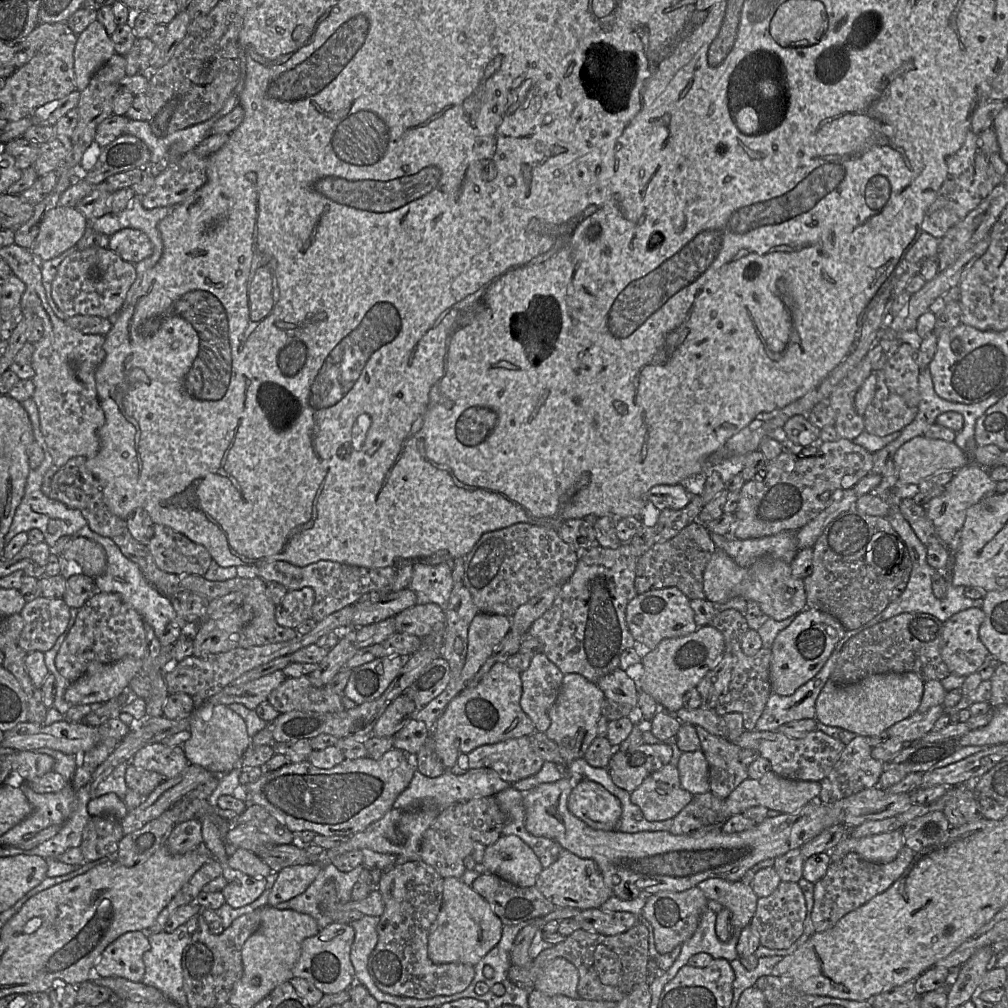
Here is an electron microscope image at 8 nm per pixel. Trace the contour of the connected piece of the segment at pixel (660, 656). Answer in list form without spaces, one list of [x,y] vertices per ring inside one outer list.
[[[712,626],[698,628],[694,633],[669,638],[642,658],[643,673],[637,685],[640,691],[651,695],[659,708],[675,714],[684,707],[683,697],[691,688],[695,688],[701,679],[720,662],[725,651],[724,637]]]

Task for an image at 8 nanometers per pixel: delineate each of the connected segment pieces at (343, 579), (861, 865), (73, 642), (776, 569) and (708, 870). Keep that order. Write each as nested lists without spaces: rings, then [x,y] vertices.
[[[321,560],[305,567],[298,567],[286,561],[276,561],[262,564],[258,567],[257,576],[268,582],[277,582],[288,591],[312,588],[315,600],[311,618],[316,622],[342,608],[358,602],[370,592],[389,592],[389,587],[397,574],[397,567],[365,568],[346,565],[329,560]]]
[[[904,845],[897,857],[888,863],[871,862],[857,853],[848,853],[842,859],[831,862],[824,877],[814,884],[812,921],[815,932],[832,928],[843,916],[887,890],[903,874],[915,854]]]
[[[96,591],[79,609],[76,621],[55,658],[59,674],[69,683],[79,679],[92,662],[109,664],[131,656],[143,659],[147,637],[142,616],[118,594]]]
[[[721,549],[715,550],[703,574],[706,599],[712,603],[725,603],[735,597],[753,600],[771,619],[785,620],[806,608],[803,579],[792,575],[790,564],[780,559],[761,557],[750,567],[741,567]]]
[[[569,775],[554,783],[543,783],[523,793],[525,810],[525,828],[538,837],[546,837],[559,843],[563,849],[583,859],[593,860],[607,887],[613,896],[630,901],[637,897],[650,897],[659,892],[682,892],[696,887],[709,878],[721,878],[730,882],[740,881],[745,872],[758,862],[777,858],[790,850],[800,848],[807,841],[820,834],[823,830],[836,824],[842,824],[842,811],[833,809],[832,804],[819,801],[811,802],[799,811],[791,814],[780,814],[767,817],[754,828],[738,833],[725,833],[721,829],[705,829],[686,835],[673,835],[668,831],[642,831],[625,833],[618,830],[603,831],[588,826],[574,816],[568,809],[568,798],[574,787]]]

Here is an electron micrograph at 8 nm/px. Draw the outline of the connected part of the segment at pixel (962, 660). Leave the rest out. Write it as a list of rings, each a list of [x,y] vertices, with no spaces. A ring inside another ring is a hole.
[[[968,608],[943,623],[940,653],[950,673],[967,677],[979,670],[989,650],[979,637],[985,619],[982,608]]]

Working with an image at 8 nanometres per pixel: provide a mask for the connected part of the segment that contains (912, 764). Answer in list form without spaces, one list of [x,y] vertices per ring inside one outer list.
[[[953,738],[937,741],[925,742],[921,739],[910,744],[905,744],[904,748],[885,765],[885,769],[896,769],[899,772],[927,772],[940,760],[950,756],[960,746]]]

